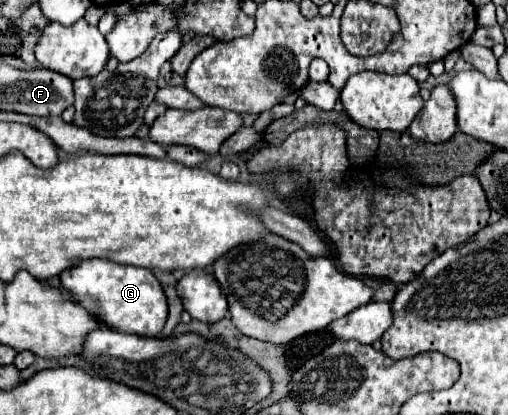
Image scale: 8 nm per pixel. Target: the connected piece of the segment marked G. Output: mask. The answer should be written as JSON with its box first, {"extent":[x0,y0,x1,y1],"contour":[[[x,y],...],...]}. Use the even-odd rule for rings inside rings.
{"extent":[60,259,168,337],"contour":[[[88,259],[60,273],[62,287],[68,289],[82,307],[86,307],[104,325],[134,335],[158,337],[168,315],[166,295],[150,269],[118,265],[104,259]]]}

